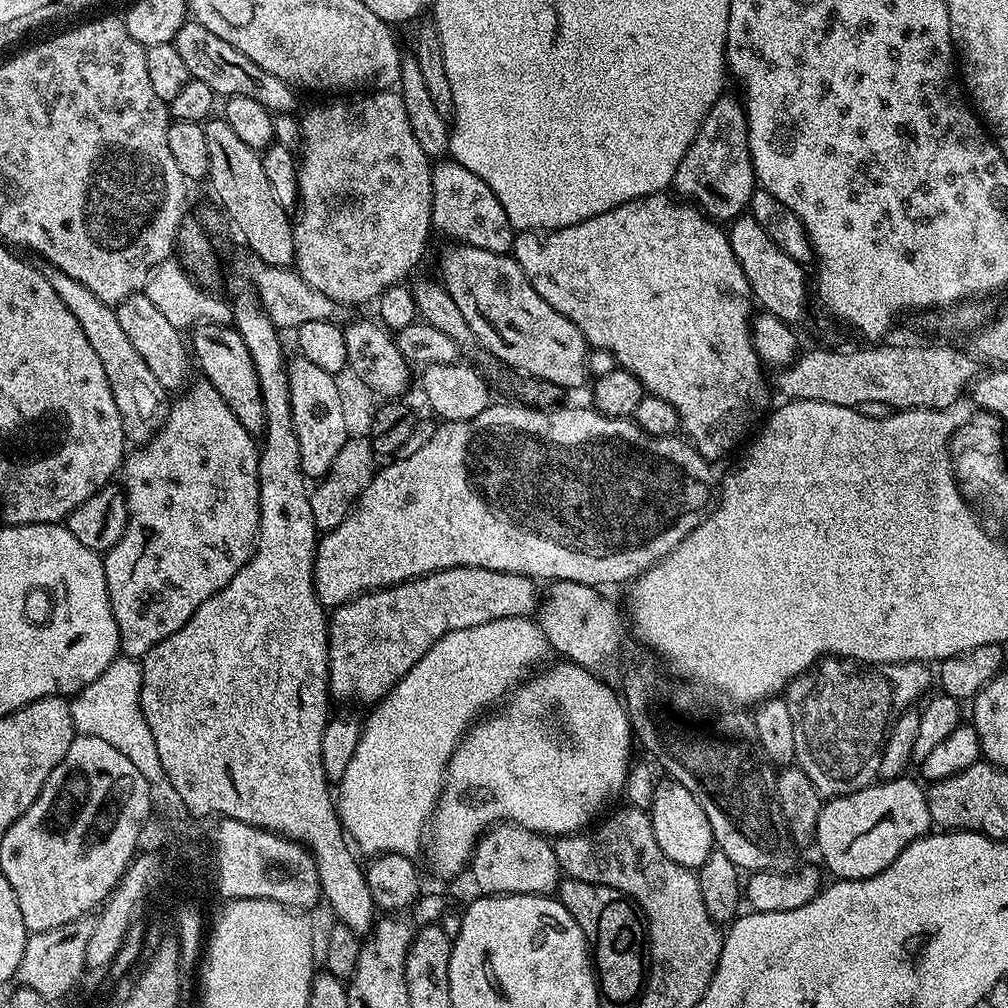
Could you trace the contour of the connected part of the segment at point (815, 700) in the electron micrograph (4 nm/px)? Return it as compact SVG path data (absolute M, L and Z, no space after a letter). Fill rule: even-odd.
M839 656L823 657L808 671L795 676L786 689L788 709L794 718L795 763L814 782L821 797L845 796L868 787L877 779L876 771L884 739L894 717L902 715L928 687L933 687L934 676L928 673L927 663L911 660L897 664L870 664Z

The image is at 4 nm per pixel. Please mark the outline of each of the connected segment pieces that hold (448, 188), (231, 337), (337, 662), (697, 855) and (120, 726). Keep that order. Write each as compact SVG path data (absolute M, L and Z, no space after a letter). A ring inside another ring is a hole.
M451 158L437 159L432 165L432 227L457 244L469 244L482 250L505 254L512 251L514 229L510 218L506 218L506 210L502 210L502 202L498 202L498 194L494 194L494 190L490 190L490 186L486 186L478 174L466 170L466 166Z
M209 322L199 323L191 329L190 352L200 363L203 377L208 379L222 394L222 398L230 406L230 410L249 430L264 428L264 399L258 382L258 370L254 370L254 362L250 358L250 350L246 350L246 342L236 333L235 327L211 324Z
M462 566L461 568L438 570L428 576L419 576L416 580L408 580L404 584L395 584L393 588L380 588L376 592L365 592L363 596L355 596L350 602L335 609L328 621L328 687L331 695L335 699L337 696L340 700L357 700L360 704L368 704L367 706L375 705L383 700L388 691L412 669L414 662L418 662L418 658L422 658L422 654L426 654L426 650L430 650L430 646L434 646L434 642L438 642L438 638L442 638L454 630L466 630L466 626L482 626L482 622L494 622L498 618L531 617L538 608L536 588L538 588L537 581L533 580L531 576L486 570L478 566Z
M664 778L657 783L654 802L650 809L654 838L658 838L658 846L662 846L662 854L670 858L670 862L678 862L678 866L700 869L714 851L714 841L710 830L710 818L706 818L706 810L677 780Z
M117 655L116 659L90 682L82 691L77 692L70 700L70 714L72 724L77 733L82 736L103 738L110 742L114 750L126 754L134 767L153 786L165 783L164 771L162 770L162 758L158 758L158 746L154 746L154 734L150 726L146 726L146 718L142 714L140 705L140 691L142 690L142 670L139 659Z

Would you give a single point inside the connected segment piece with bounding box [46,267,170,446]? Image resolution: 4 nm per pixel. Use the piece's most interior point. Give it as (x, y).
(144, 403)

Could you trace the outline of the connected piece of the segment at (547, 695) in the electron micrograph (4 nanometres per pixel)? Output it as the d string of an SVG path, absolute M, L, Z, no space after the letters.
M569 662L556 663L560 664L554 665L553 668L545 667L543 670L540 670L545 670L545 672L537 671L535 674L529 675L527 680L511 689L507 699L491 715L484 718L489 718L489 720L481 719L479 722L471 725L468 731L464 733L460 745L454 750L452 760L448 763L444 790L440 793L439 800L436 801L434 823L431 825L430 835L426 840L426 856L428 852L428 860L432 863L432 868L438 875L456 876L463 868L465 871L466 865L471 861L472 851L480 843L480 837L497 822L511 822L517 824L519 828L525 828L531 832L539 832L548 838L571 836L574 832L587 829L589 827L588 820L593 819L592 821L595 821L597 819L595 816L599 814L600 807L607 800L614 799L616 795L619 797L623 793L628 770L634 760L634 755L632 756L634 725L630 719L627 707L622 703L617 691L615 694L608 685L603 684L599 680L601 677L597 673L589 672L587 668Z

